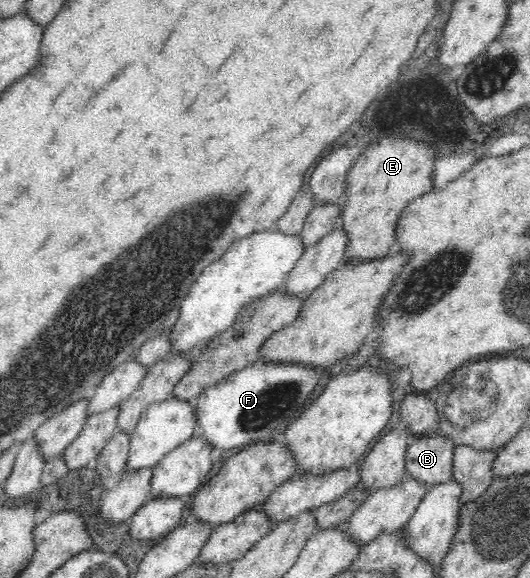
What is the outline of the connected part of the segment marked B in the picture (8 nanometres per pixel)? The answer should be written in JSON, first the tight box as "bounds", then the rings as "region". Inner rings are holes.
{"bounds":[402,433,454,488],"region":[[[436,433],[431,437],[421,437],[409,443],[402,457],[406,478],[424,483],[422,487],[431,488],[452,481],[451,458],[454,446],[445,436]]]}

